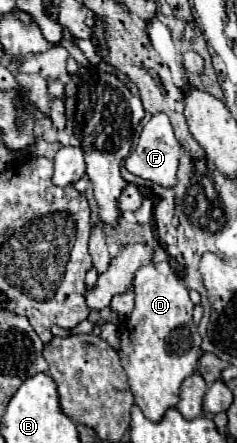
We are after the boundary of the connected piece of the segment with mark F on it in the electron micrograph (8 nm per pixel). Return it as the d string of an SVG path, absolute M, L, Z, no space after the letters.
M159 113L159 115L153 115L151 121L143 127L139 143L131 151L131 155L125 159L125 165L133 175L139 175L139 177L149 179L153 183L159 183L163 187L171 187L171 185L177 183L175 173L177 173L177 167L179 167L179 155L181 155L181 145L173 135L169 117L165 113Z

